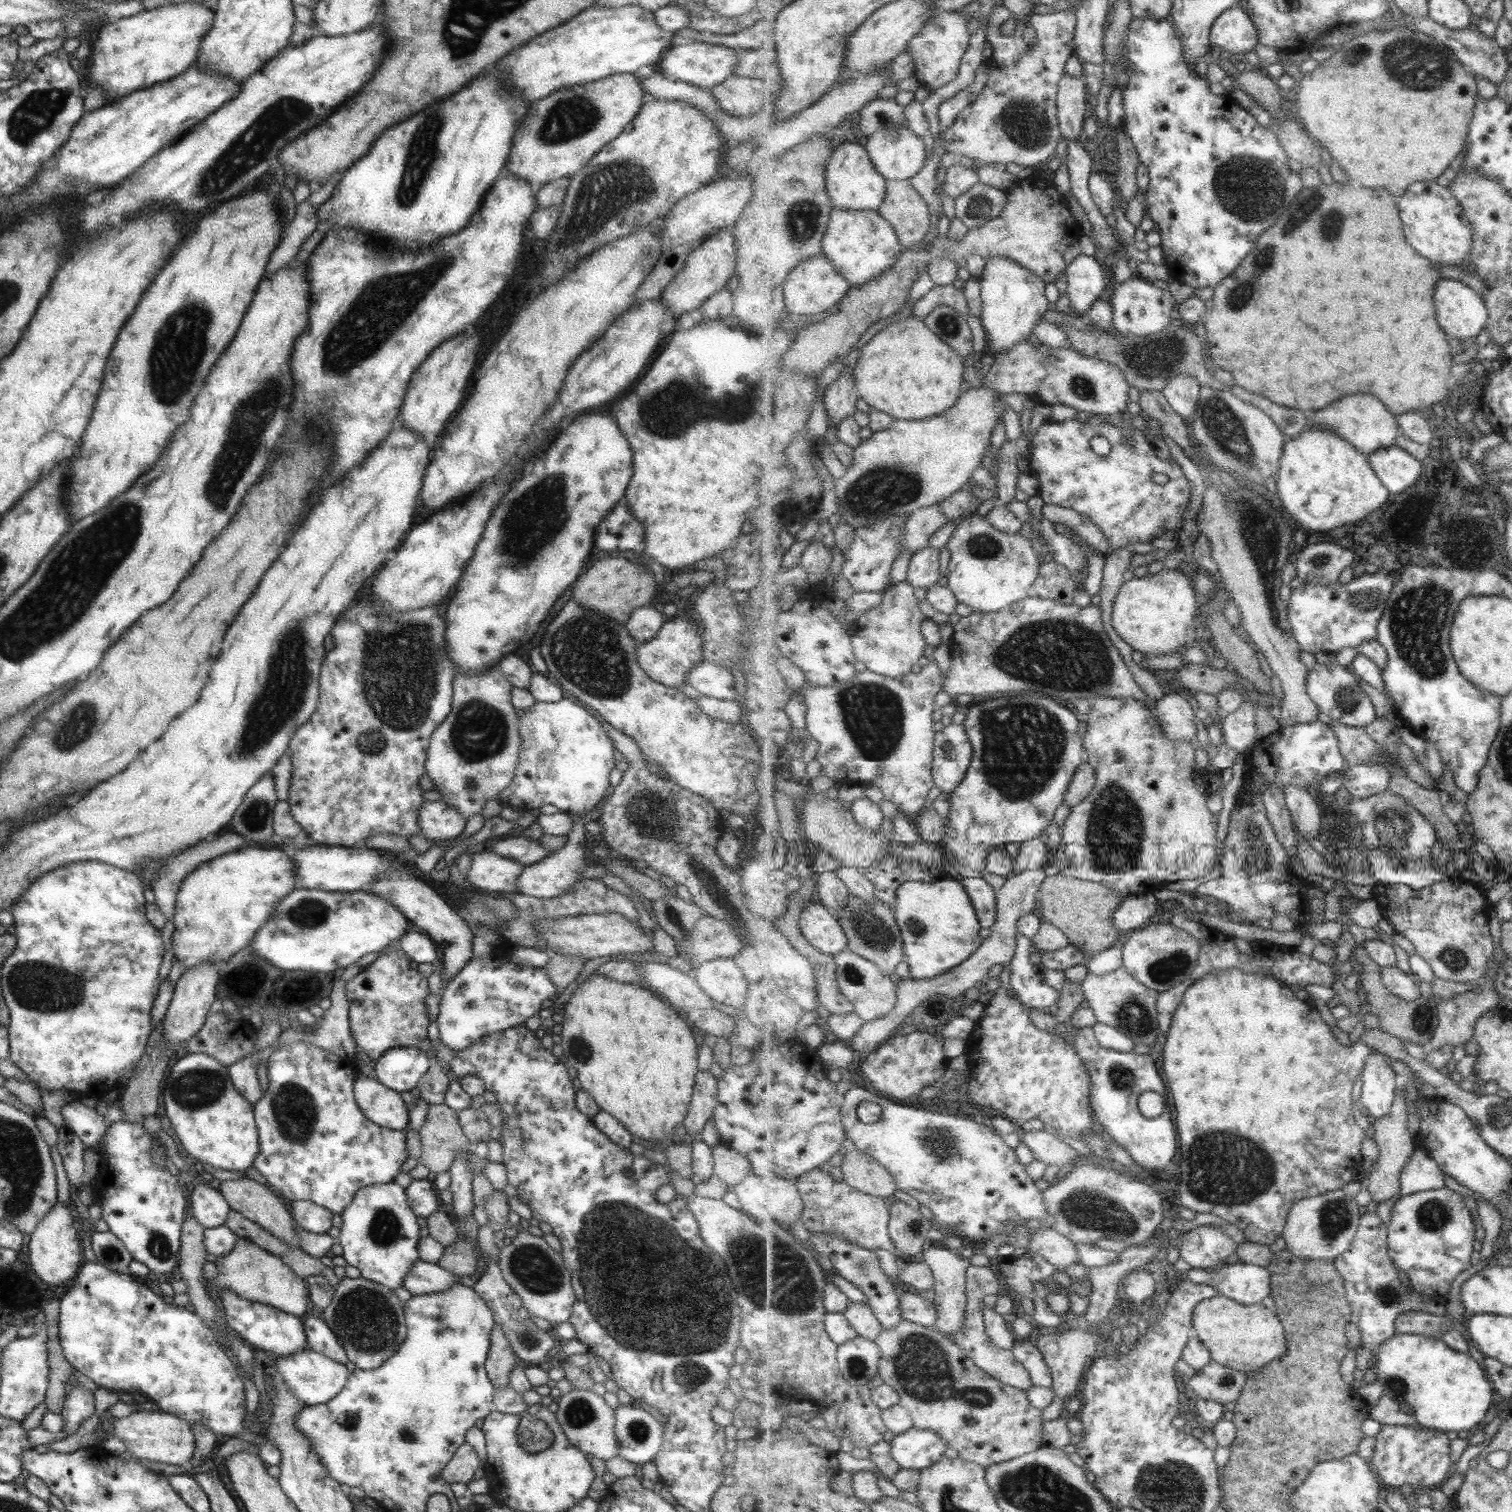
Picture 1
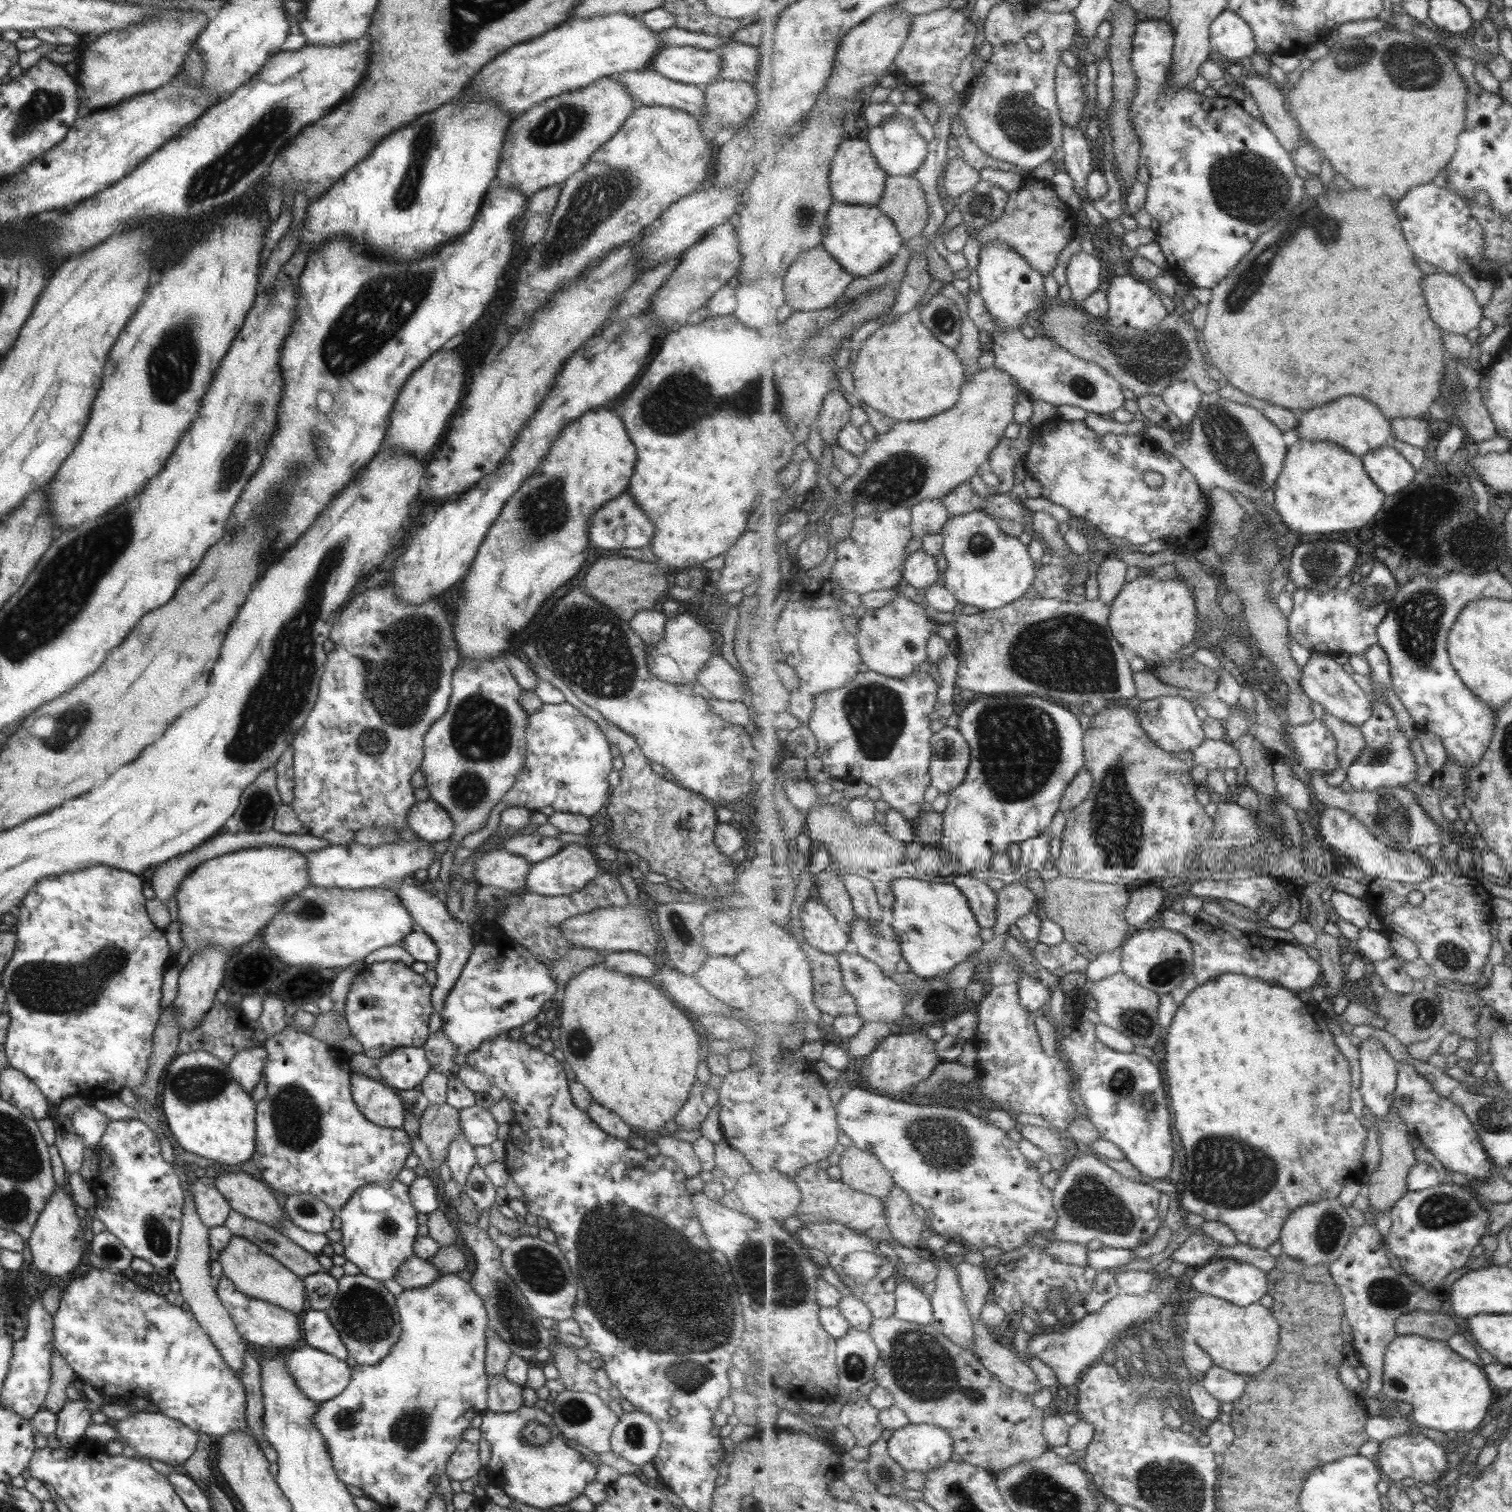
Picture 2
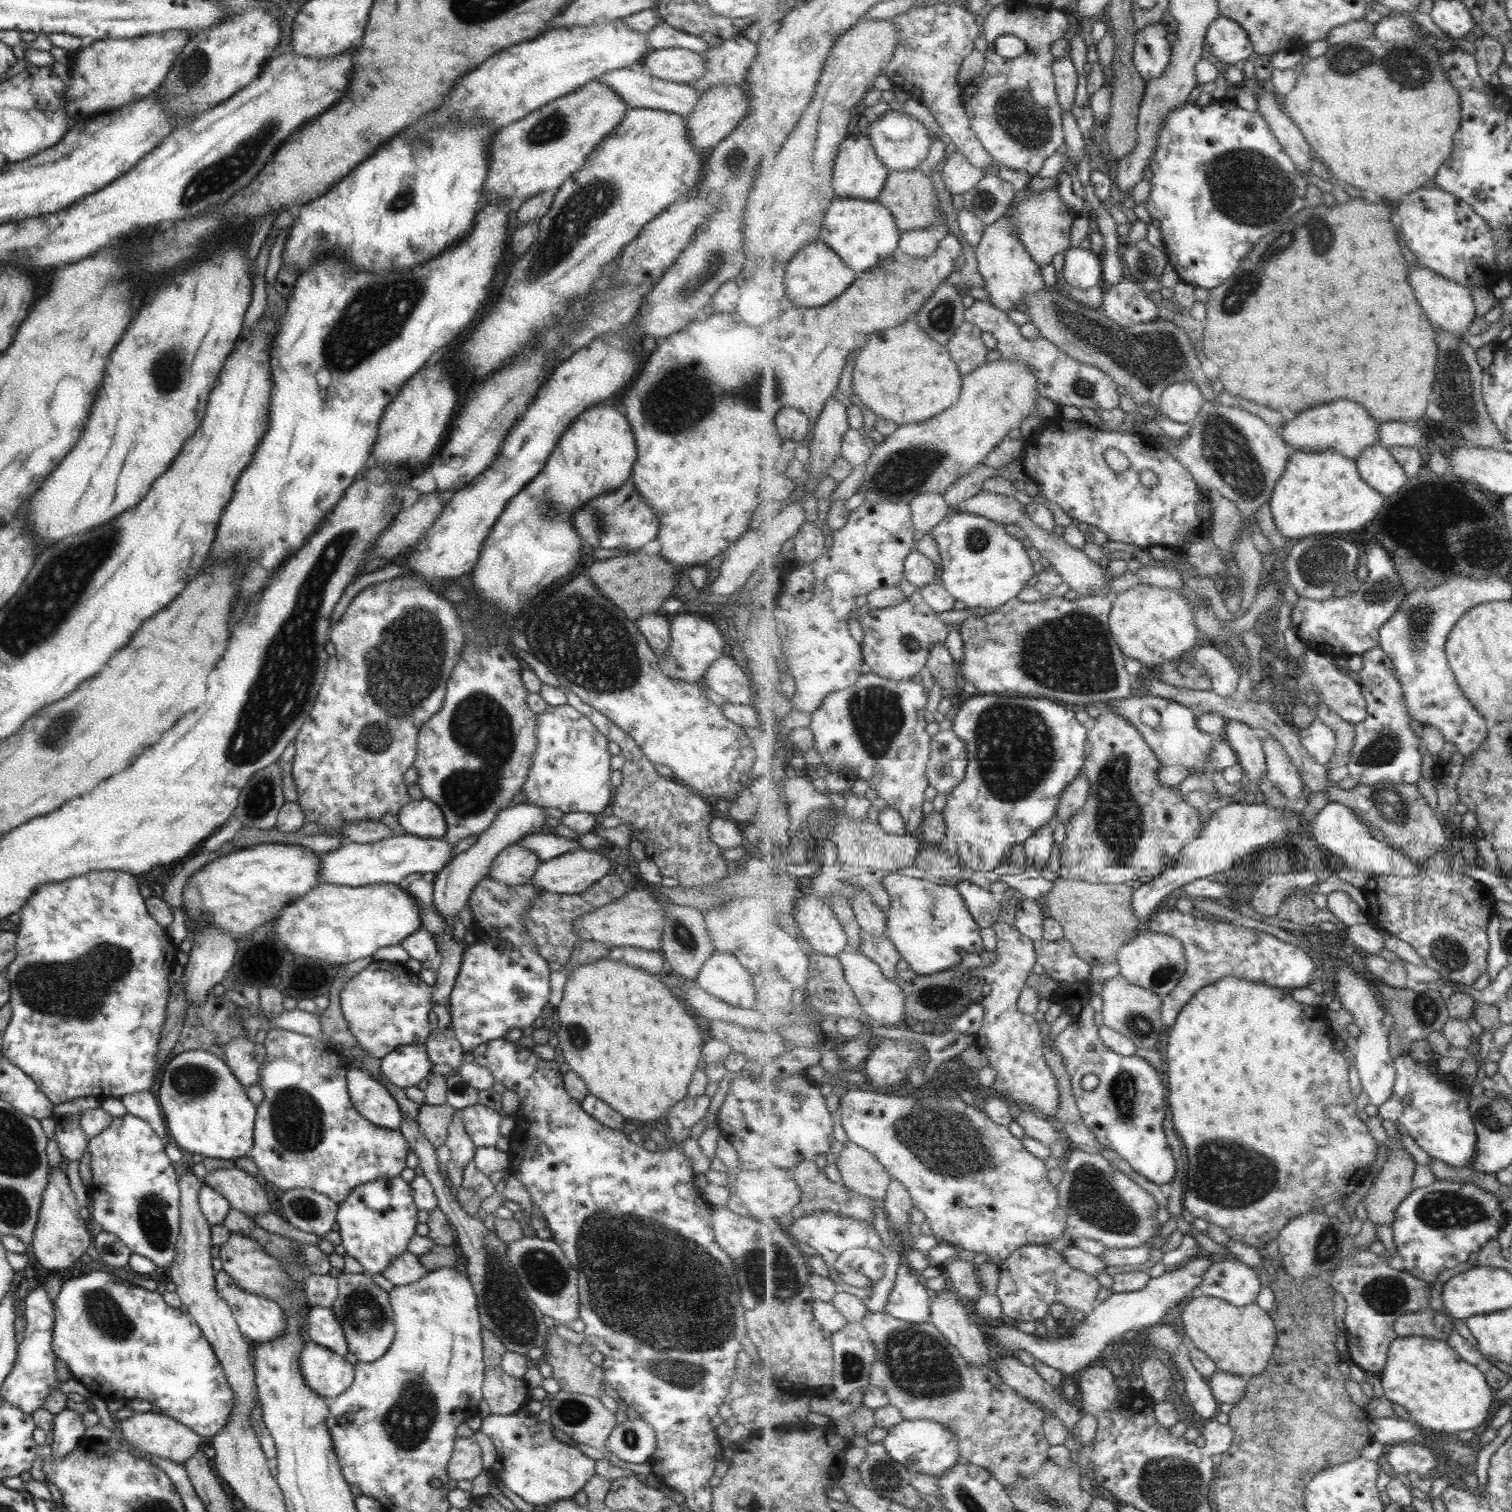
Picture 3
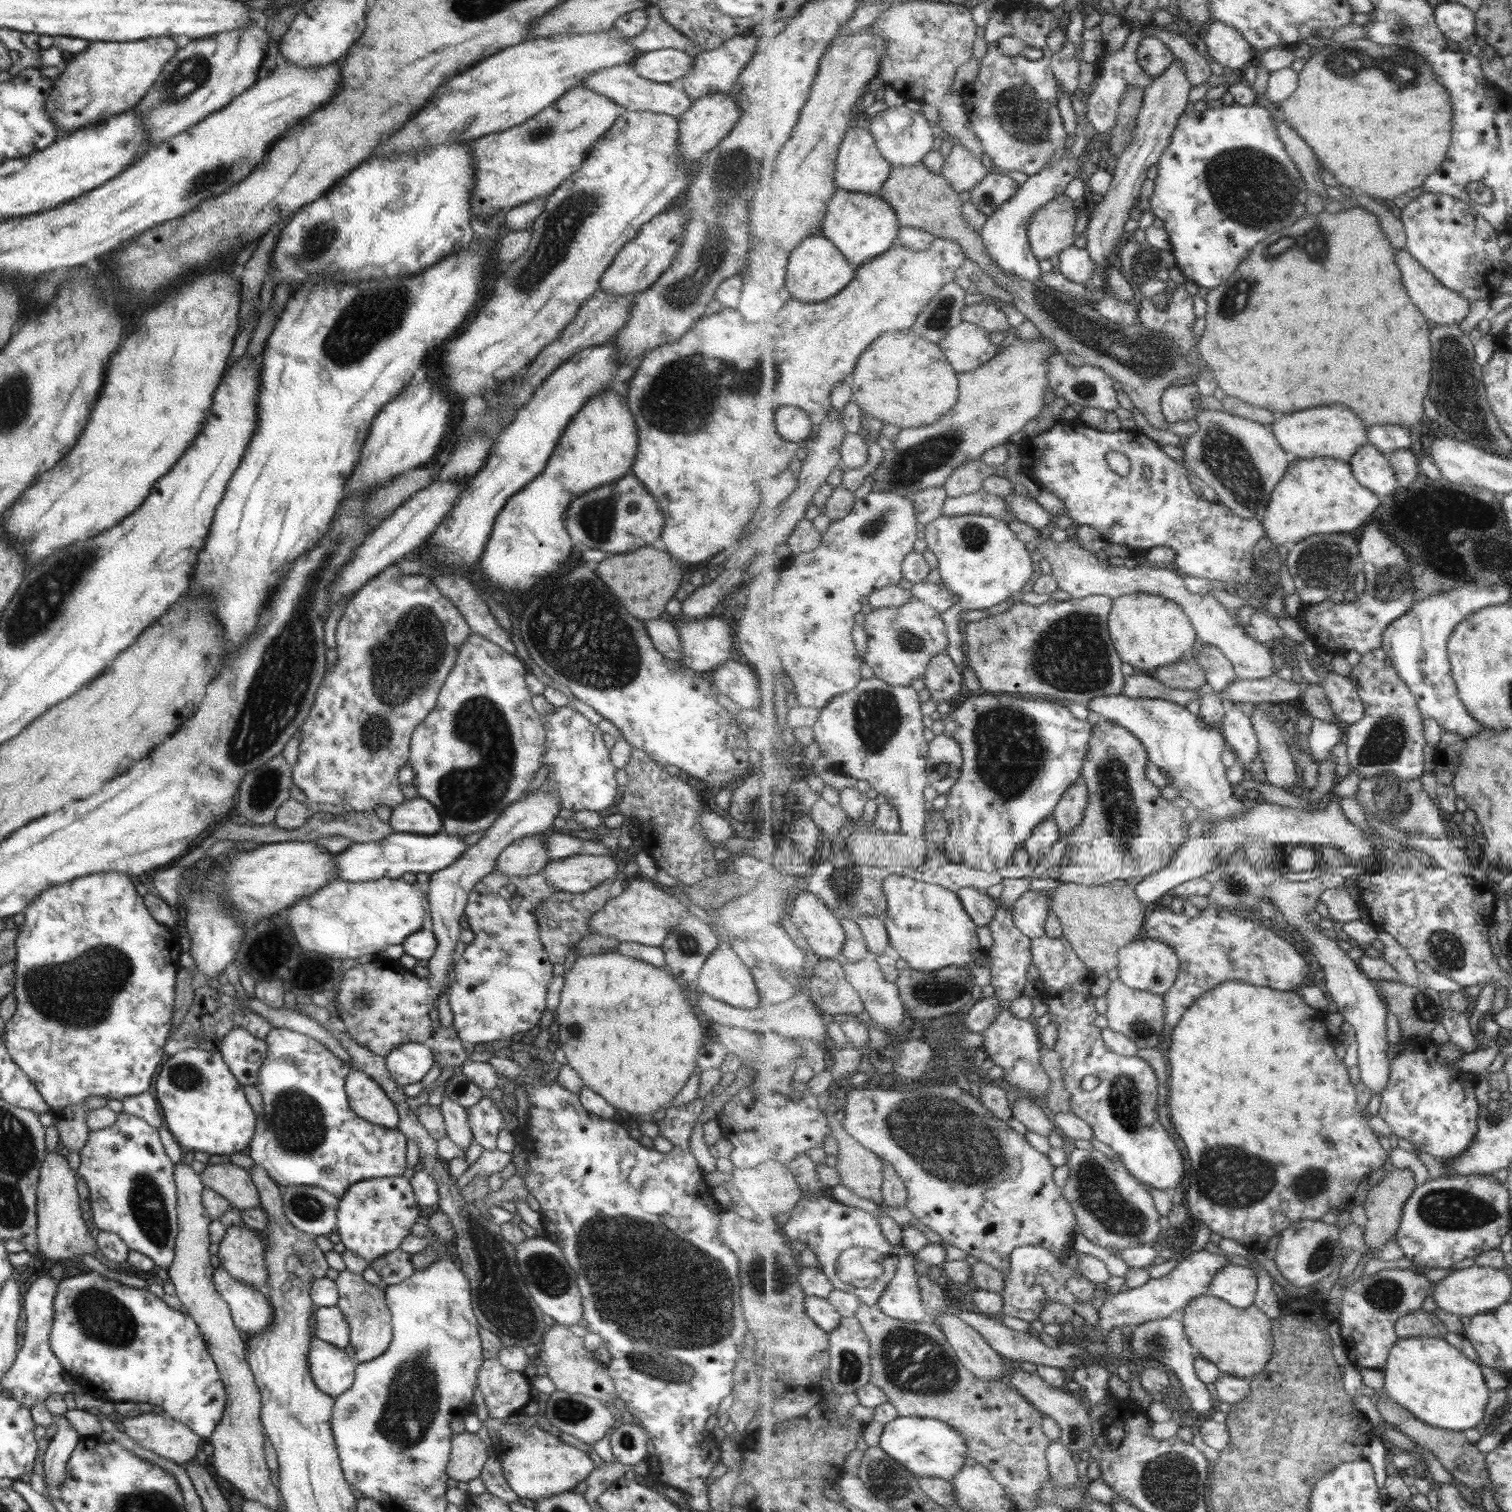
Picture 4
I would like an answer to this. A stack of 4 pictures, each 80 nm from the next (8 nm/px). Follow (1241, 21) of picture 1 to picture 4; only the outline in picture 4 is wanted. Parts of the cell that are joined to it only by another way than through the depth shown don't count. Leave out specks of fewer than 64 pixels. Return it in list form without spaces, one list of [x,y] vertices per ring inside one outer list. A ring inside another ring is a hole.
[[[1214,19],[1208,25],[1204,42],[1207,53],[1223,68],[1243,70],[1247,62],[1255,62],[1254,47],[1245,40],[1244,34],[1220,20]]]

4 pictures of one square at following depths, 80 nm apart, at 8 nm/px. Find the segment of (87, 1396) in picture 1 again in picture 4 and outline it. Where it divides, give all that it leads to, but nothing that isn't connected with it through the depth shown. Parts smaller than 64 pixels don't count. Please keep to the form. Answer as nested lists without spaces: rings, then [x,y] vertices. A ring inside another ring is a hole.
[[[57,1416],[55,1422],[57,1431],[50,1438],[45,1453],[42,1455],[42,1481],[49,1500],[60,1498],[60,1486],[68,1476],[66,1464],[68,1464],[69,1454],[80,1441],[80,1436],[68,1425],[64,1416]]]

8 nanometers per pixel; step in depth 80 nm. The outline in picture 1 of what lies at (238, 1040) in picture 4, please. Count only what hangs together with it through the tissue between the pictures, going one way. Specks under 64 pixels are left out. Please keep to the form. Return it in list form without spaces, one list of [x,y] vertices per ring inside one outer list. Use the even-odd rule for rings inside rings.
[[[273,1045],[260,1050],[252,1055],[236,1060],[227,1067],[232,1085],[252,1106],[261,1098],[261,1088],[257,1081],[257,1066],[261,1060],[265,1060],[274,1051]]]

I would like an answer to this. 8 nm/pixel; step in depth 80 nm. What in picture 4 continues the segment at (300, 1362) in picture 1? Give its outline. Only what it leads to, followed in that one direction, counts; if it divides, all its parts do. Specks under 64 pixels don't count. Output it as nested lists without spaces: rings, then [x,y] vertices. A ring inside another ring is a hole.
[[[313,1336],[307,1357],[309,1376],[322,1393],[336,1397],[349,1389],[357,1362],[341,1347]]]

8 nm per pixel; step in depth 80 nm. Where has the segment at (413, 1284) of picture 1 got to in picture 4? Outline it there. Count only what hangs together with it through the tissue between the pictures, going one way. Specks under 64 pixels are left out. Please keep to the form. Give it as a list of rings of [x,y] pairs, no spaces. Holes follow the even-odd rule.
[[[400,1249],[379,1255],[370,1262],[370,1267],[379,1275],[383,1286],[404,1281],[415,1271],[409,1262],[408,1253]]]

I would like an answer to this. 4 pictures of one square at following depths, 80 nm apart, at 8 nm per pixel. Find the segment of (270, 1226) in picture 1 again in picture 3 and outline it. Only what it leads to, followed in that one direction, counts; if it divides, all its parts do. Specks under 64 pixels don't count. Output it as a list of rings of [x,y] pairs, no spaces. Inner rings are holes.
[[[235,1167],[213,1170],[199,1180],[220,1194],[233,1210],[249,1216],[270,1210],[262,1181]]]

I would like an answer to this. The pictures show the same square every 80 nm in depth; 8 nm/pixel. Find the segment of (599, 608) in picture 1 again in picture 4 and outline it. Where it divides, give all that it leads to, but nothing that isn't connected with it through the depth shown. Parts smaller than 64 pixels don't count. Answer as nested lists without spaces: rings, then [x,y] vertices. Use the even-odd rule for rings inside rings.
[[[662,546],[660,548],[639,548],[633,554],[619,554],[613,558],[605,558],[597,566],[597,576],[611,590],[611,594],[633,614],[637,620],[655,620],[663,614],[663,604],[667,604],[677,588],[682,584],[683,570],[681,563]]]

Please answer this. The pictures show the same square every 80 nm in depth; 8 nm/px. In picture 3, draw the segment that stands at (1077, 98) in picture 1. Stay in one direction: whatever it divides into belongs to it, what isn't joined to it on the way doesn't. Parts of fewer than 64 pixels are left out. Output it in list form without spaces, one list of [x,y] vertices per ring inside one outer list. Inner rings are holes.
[[[1056,57],[1053,70],[1061,106],[1065,111],[1073,110],[1079,86],[1079,72],[1070,57]]]

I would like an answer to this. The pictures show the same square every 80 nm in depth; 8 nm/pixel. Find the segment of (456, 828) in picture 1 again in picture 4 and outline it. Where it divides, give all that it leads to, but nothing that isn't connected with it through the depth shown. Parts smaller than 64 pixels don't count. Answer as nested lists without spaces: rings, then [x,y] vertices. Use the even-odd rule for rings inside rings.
[[[419,797],[397,803],[390,810],[388,823],[395,833],[430,835],[442,830],[437,810]]]

